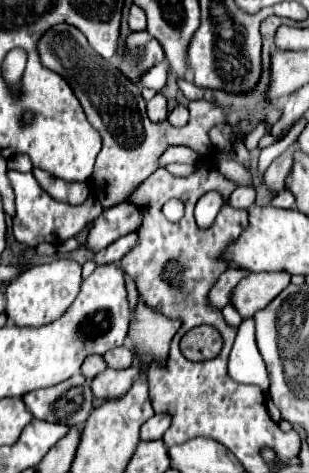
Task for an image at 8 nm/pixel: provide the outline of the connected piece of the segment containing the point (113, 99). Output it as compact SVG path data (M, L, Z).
M61 23L45 33L39 41L39 57L45 67L59 73L71 85L73 93L83 105L89 123L103 137L103 149L93 171L95 181L91 181L93 193L103 209L123 203L133 187L137 187L137 183L143 183L153 171L157 171L159 157L167 147L187 145L193 151L205 155L211 149L207 135L209 129L227 121L223 109L217 103L203 99L191 101L191 121L181 129L173 127L169 121L149 121L145 113L145 99L141 97L139 87L129 83L129 79L125 79L113 63L105 61L93 49L89 49L85 35L71 25Z

